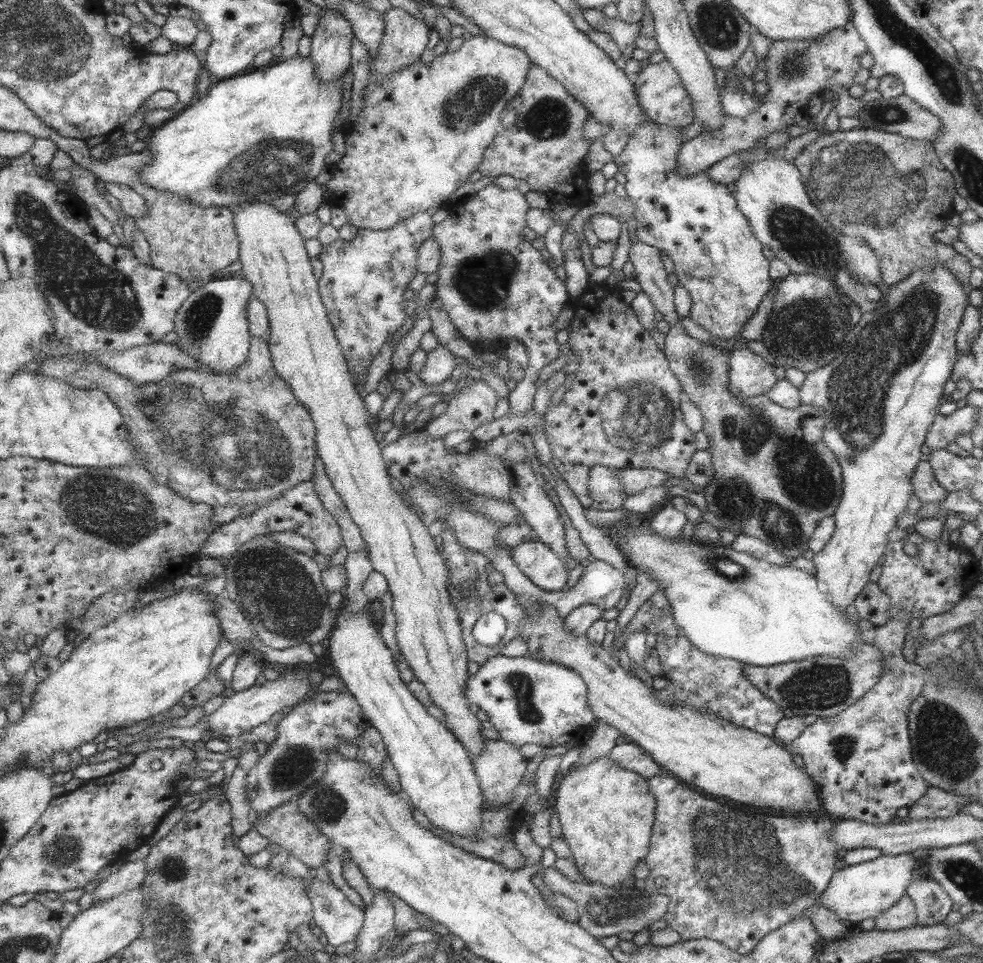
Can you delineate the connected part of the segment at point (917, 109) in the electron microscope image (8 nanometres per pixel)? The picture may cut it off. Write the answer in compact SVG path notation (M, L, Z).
M903 94L896 98L867 102L853 117L865 122L868 130L891 132L929 142L936 139L942 126L942 122L932 112Z

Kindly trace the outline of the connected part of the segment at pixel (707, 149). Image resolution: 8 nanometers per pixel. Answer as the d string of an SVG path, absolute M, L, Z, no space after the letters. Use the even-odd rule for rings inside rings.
M851 22L843 28L835 28L827 32L817 41L771 41L765 61L765 85L767 94L759 97L758 107L746 117L735 118L725 115L720 127L712 133L699 133L694 138L682 143L682 148L676 156L676 171L680 175L692 175L705 172L707 168L719 162L722 158L738 152L752 149L760 138L770 140L778 130L787 128L793 123L797 114L807 115L805 105L813 94L821 94L823 90L830 90L831 86L839 85L849 89L853 84L853 76L859 70L859 56L868 52L866 41L858 35Z

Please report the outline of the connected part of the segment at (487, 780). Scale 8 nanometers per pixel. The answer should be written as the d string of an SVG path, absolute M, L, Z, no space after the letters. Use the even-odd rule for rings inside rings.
M502 740L483 741L481 752L470 758L481 786L484 804L498 809L510 801L515 786L526 771L525 759L518 748Z

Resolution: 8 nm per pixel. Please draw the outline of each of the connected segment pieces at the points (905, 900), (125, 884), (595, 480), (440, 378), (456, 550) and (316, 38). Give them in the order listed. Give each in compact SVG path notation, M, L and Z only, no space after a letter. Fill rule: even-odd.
M904 894L891 905L891 908L879 913L874 921L874 930L877 931L899 931L903 928L916 927L917 917L915 917L915 907L913 907L912 900Z
M146 858L123 863L117 871L99 882L99 885L95 888L93 903L98 903L141 887L147 875Z
M594 466L590 469L587 481L591 508L611 511L622 507L622 502L627 496L621 491L615 471L603 466Z
M437 344L426 354L426 361L418 374L425 385L440 385L447 380L455 364L455 355L443 345Z
M449 529L440 532L442 538L443 558L449 568L449 585L447 585L450 600L454 609L458 612L458 620L461 624L462 639L466 641L467 656L471 662L482 665L492 656L499 655L499 650L503 648L513 637L518 636L518 626L524 617L523 608L518 604L517 597L503 583L493 585L487 583L486 568L489 560L483 553L475 549L468 549L459 544L454 534ZM496 612L505 621L505 632L499 638L497 644L493 646L483 646L479 644L472 635L472 626L481 614Z
M322 10L319 28L312 37L311 58L322 81L341 78L351 66L351 48L356 36L349 20L337 10Z

